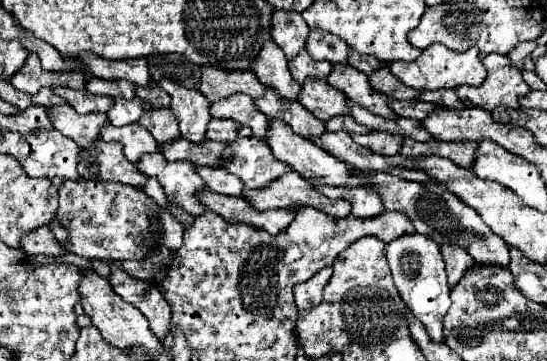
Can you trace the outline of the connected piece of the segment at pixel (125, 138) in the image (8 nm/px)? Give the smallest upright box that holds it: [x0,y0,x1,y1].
[101,123,159,163]

